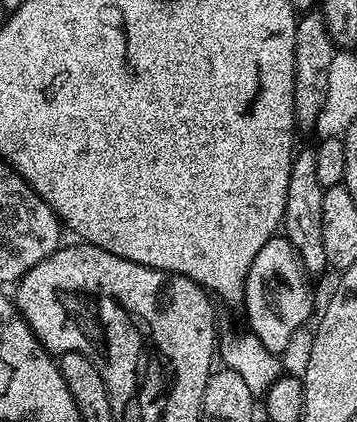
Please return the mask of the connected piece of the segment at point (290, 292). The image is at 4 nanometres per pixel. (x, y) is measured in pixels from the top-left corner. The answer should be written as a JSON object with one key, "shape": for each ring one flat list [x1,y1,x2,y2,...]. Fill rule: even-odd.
{"shape":[[275,235,263,245,262,250,252,260,251,269,245,280,243,310,247,315,248,330,256,335,272,353,280,354,290,343,295,331,310,317,313,311,313,297,309,277,302,268,294,248,283,235]]}

